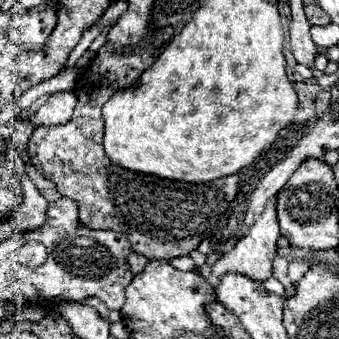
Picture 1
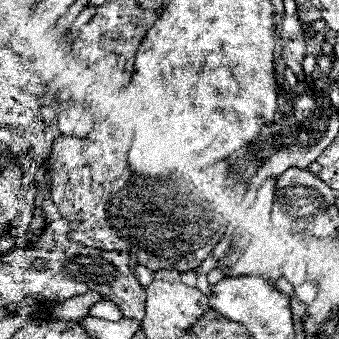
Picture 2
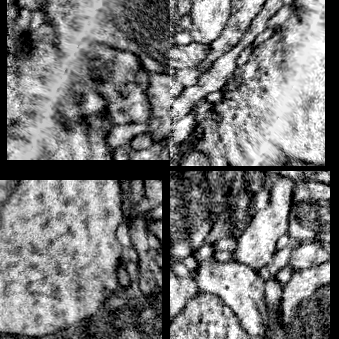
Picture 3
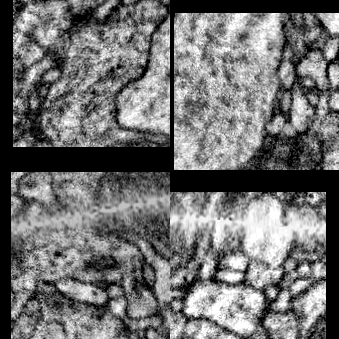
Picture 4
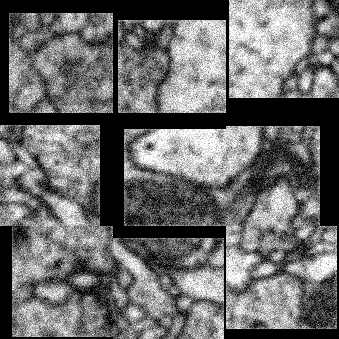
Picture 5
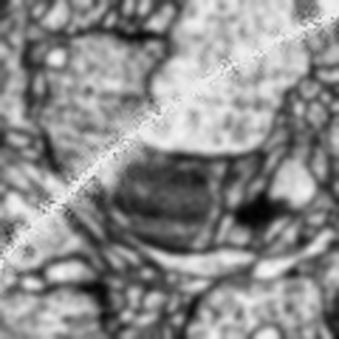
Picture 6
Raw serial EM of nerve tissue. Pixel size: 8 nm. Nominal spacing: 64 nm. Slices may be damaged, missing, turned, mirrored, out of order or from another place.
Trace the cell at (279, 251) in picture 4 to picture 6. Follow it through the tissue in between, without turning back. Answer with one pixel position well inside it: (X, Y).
(293, 183)

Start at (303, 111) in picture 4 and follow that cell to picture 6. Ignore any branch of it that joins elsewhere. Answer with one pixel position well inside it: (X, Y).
(317, 117)

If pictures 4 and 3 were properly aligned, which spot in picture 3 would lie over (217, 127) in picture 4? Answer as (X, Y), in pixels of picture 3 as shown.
(43, 286)

